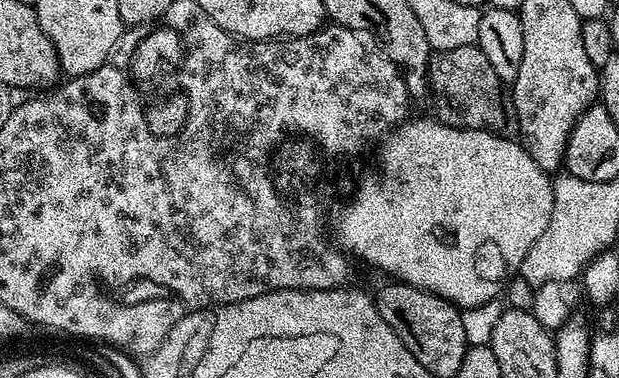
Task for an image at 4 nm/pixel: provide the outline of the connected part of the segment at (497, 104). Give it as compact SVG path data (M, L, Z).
M477 44L468 47L452 47L452 51L435 52L430 58L428 93L434 96L437 116L442 124L457 129L475 129L485 133L505 134L508 105L502 102L504 83L492 71L484 51Z

